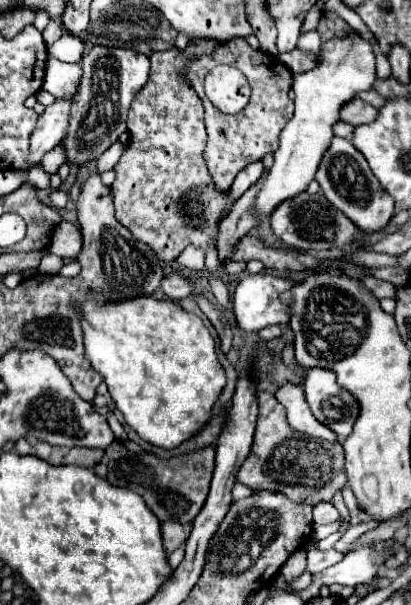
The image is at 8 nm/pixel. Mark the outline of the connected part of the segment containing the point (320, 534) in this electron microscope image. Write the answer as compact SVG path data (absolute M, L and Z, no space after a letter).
M341 519L337 520L334 523L328 524L328 525L319 525L319 524L314 524L313 530L312 530L312 536L316 540L322 540L332 533L335 533L340 526Z

